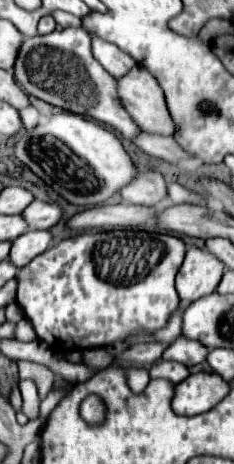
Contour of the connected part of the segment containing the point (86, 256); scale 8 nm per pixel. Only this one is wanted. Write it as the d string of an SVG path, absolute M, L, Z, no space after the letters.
M112 230L112 232L82 232L46 250L26 264L18 280L18 306L28 316L36 336L54 352L86 350L126 342L136 334L154 334L162 330L170 316L178 310L178 294L174 276L184 260L184 242L170 234L146 230Z

